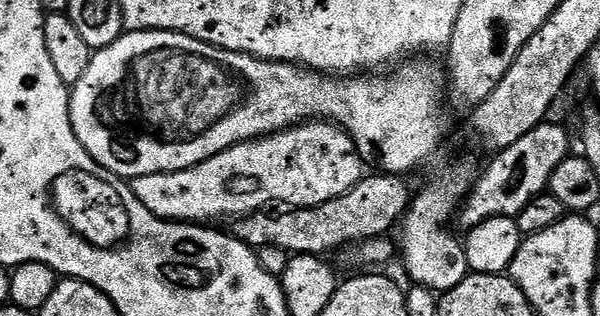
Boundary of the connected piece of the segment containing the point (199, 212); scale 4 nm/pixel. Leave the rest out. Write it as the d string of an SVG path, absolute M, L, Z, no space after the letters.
M305 122L295 128L285 128L282 132L274 132L271 136L261 136L258 140L249 140L243 144L235 144L232 148L228 148L222 154L218 154L214 158L210 158L206 162L202 162L193 168L187 168L181 172L163 172L162 174L154 174L153 176L138 176L131 181L132 193L138 198L138 202L142 202L142 206L146 206L146 210L150 210L156 216L161 216L164 220L173 222L216 222L219 216L232 216L231 218L243 218L250 212L258 212L267 209L268 204L280 204L276 206L287 206L289 209L294 208L313 208L322 202L330 202L330 198L338 198L342 194L346 194L350 189L363 180L366 175L366 162L356 151L356 143L343 127L337 126L332 122Z

